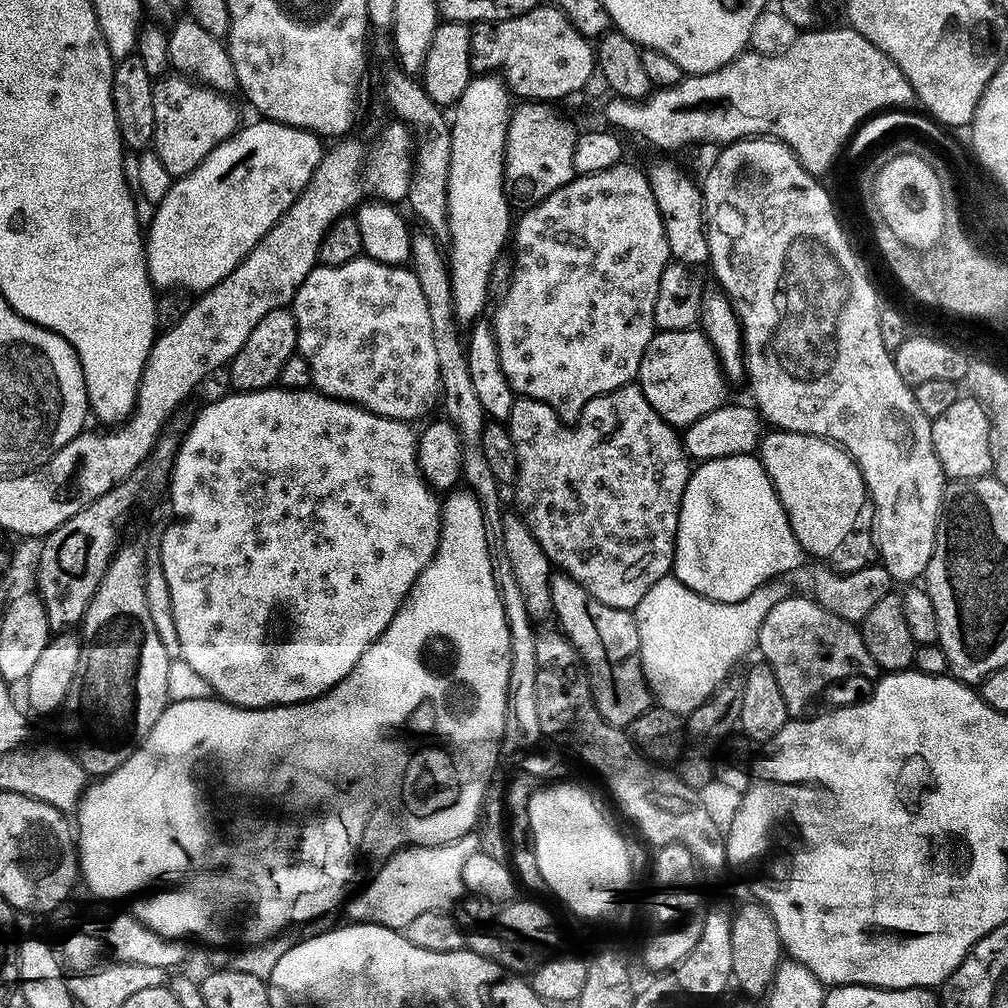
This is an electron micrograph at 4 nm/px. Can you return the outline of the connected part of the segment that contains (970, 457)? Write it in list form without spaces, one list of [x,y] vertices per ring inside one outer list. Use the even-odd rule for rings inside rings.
[[[971,394],[961,395],[954,402],[954,406],[949,406],[944,413],[938,414],[938,418],[932,421],[932,441],[934,442],[934,454],[938,454],[938,462],[948,480],[969,480],[987,476],[993,471],[994,433],[992,422],[988,409]]]

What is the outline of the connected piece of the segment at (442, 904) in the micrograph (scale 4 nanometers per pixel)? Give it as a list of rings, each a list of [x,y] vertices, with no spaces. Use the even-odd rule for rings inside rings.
[[[461,843],[408,845],[389,856],[366,888],[345,903],[349,921],[403,930],[411,919],[427,910],[445,911],[464,892],[462,865],[473,849]]]

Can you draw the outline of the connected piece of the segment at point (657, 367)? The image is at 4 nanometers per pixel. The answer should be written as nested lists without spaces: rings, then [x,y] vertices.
[[[695,327],[673,332],[657,331],[642,354],[638,383],[642,394],[646,394],[646,402],[650,402],[656,413],[677,430],[698,422],[698,418],[710,414],[726,400],[726,377],[716,351],[704,333]]]

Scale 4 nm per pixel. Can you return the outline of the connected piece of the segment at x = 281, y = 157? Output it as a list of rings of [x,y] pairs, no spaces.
[[[260,118],[257,121],[257,124],[245,123],[209,153],[196,169],[173,179],[168,193],[155,205],[152,225],[146,228],[144,258],[148,262],[149,281],[157,289],[187,290],[192,294],[209,292],[246,259],[254,246],[258,246],[260,239],[282,219],[310,182],[322,155],[321,137],[301,128],[276,124],[273,120]]]

